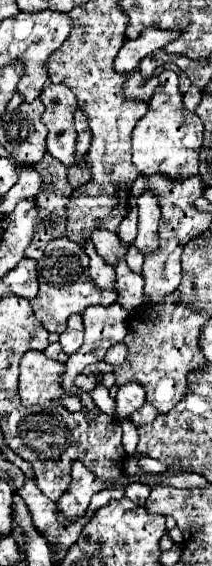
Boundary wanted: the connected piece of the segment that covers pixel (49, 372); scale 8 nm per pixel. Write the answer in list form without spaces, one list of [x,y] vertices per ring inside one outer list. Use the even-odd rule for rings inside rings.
[[[29,350],[21,358],[19,374],[19,396],[23,406],[39,404],[49,408],[53,402],[61,402],[71,412],[85,412],[79,396],[65,396],[61,390],[61,374],[65,366],[47,358],[39,350]]]

